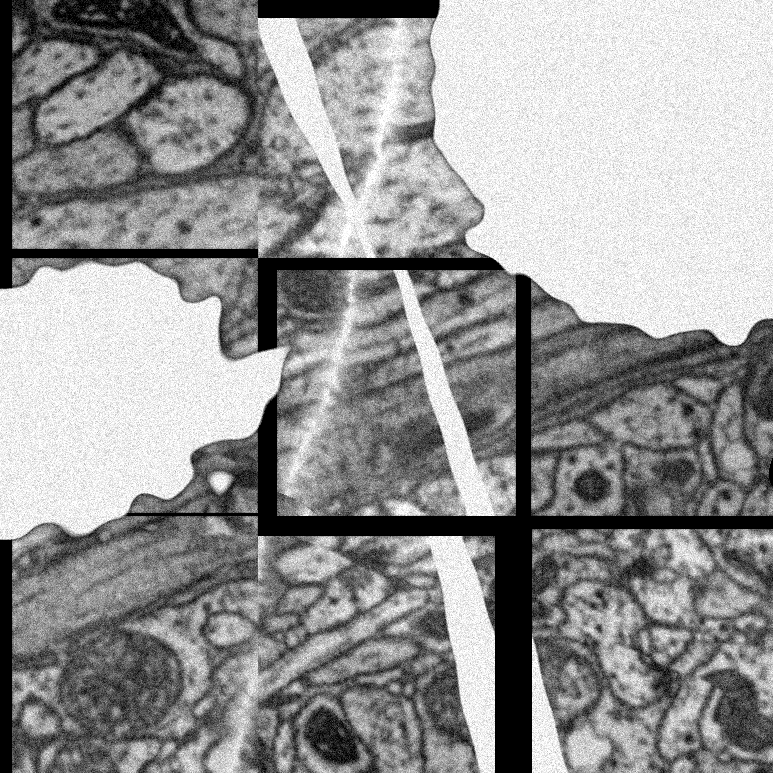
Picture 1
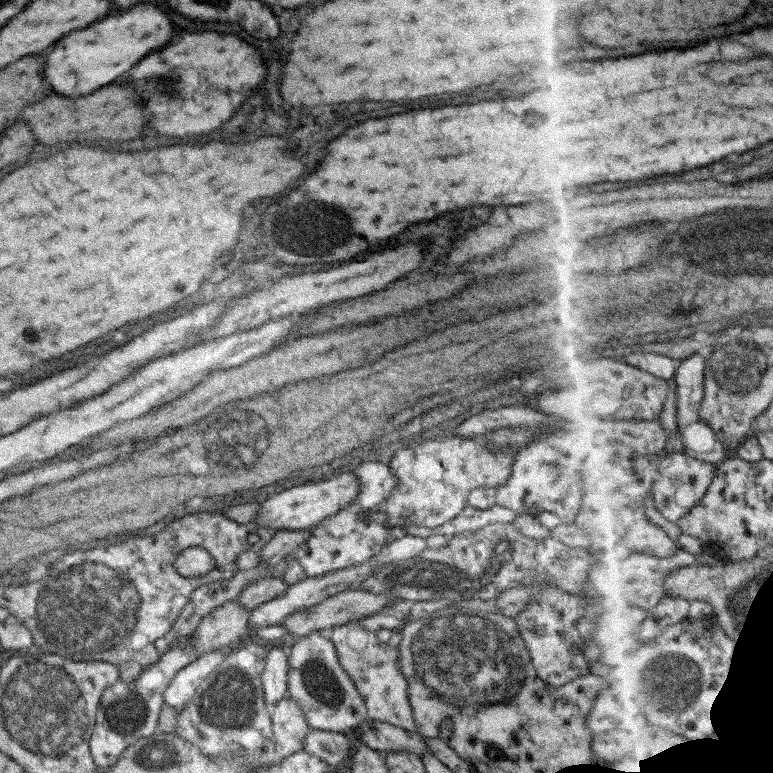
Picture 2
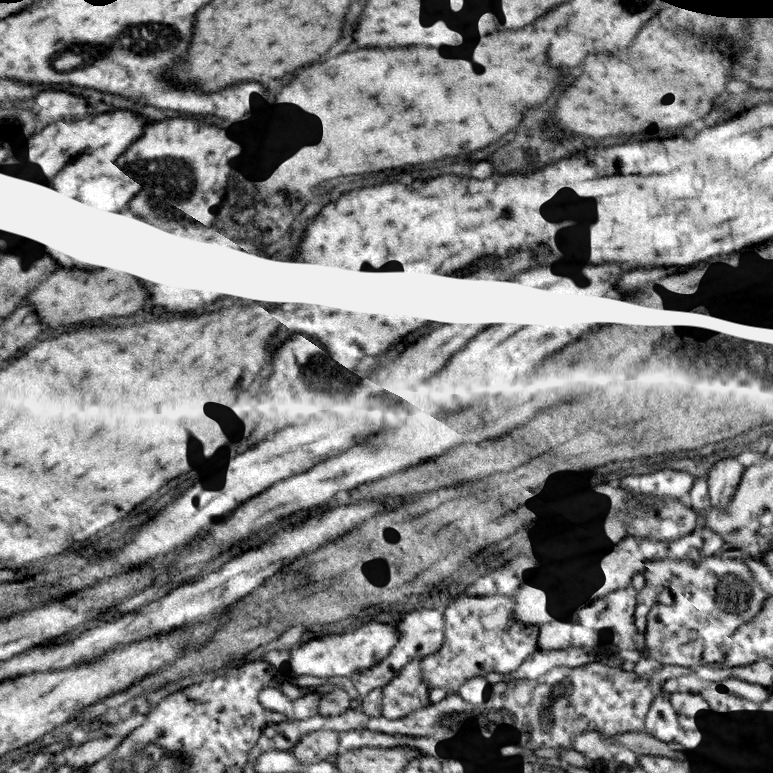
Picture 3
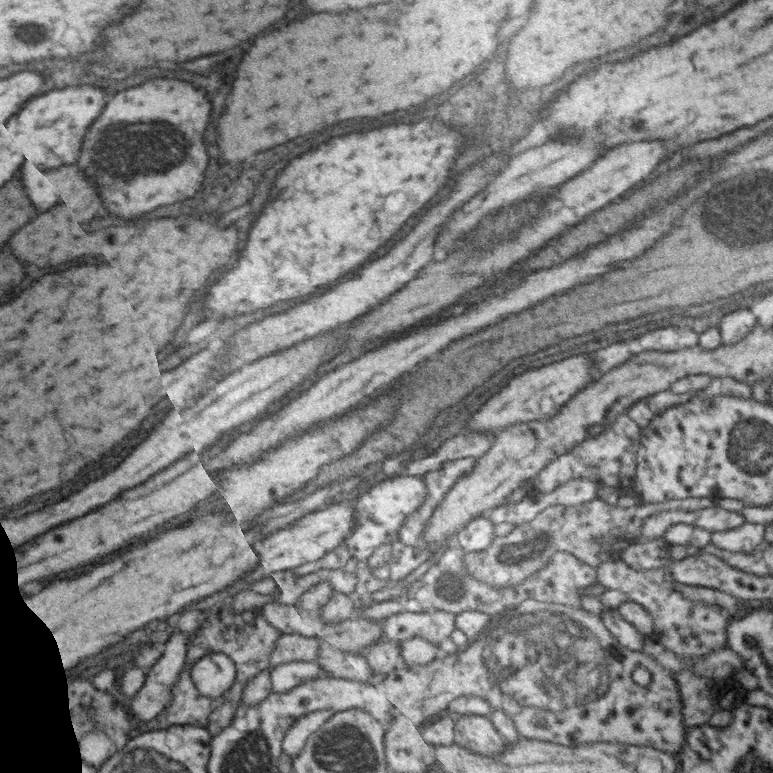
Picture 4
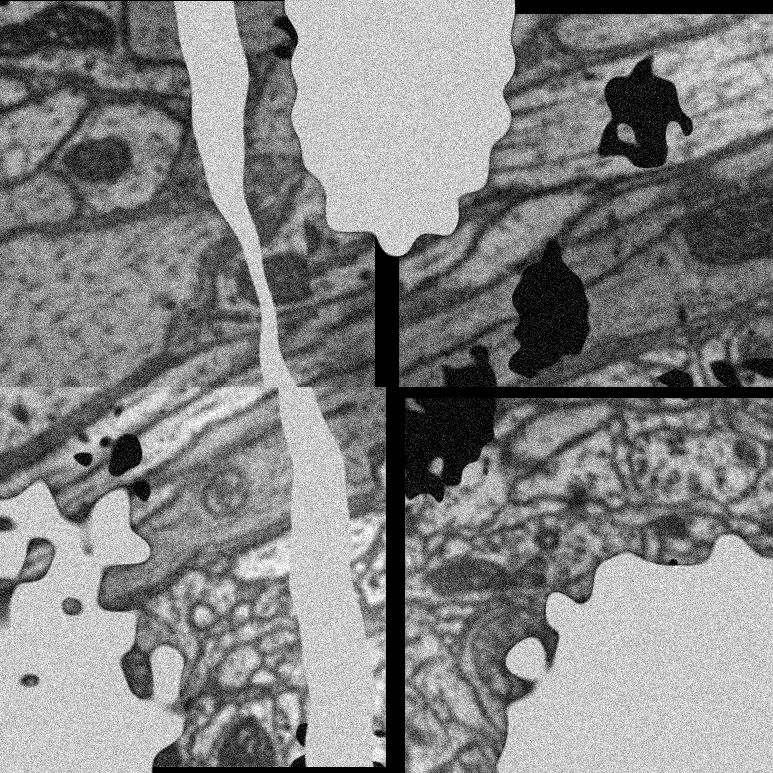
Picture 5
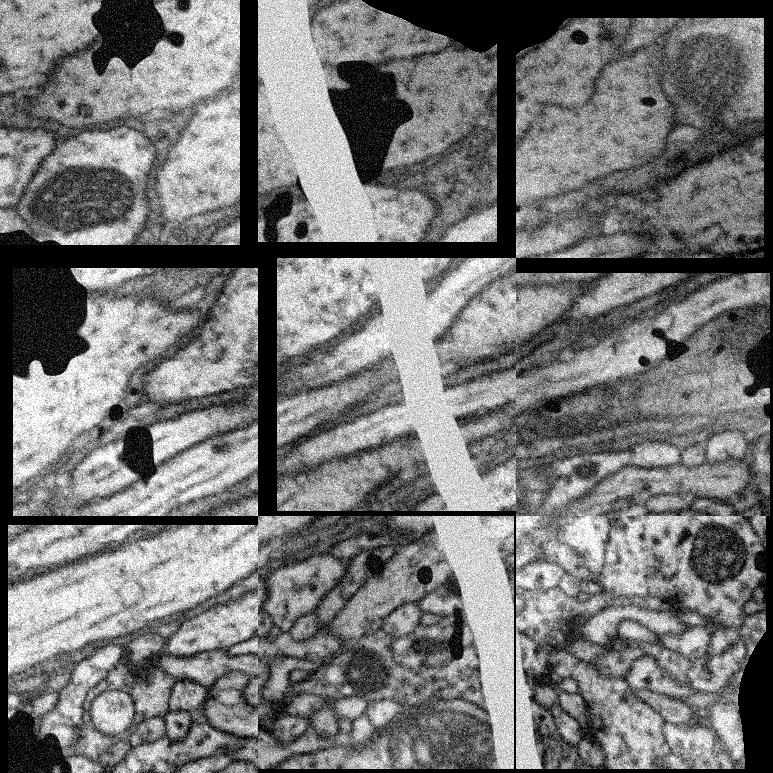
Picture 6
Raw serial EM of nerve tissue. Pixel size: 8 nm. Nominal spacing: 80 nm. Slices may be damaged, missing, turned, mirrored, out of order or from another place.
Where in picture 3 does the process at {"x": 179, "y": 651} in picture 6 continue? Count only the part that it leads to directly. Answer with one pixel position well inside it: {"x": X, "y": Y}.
{"x": 338, "y": 656}

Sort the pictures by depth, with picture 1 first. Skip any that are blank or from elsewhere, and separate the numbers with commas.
1, 2, 5, 3, 4, 6

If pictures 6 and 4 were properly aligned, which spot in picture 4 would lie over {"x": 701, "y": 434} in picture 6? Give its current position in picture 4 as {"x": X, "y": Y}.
{"x": 716, "y": 312}

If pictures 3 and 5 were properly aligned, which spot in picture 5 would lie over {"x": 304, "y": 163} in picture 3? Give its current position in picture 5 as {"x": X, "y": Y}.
{"x": 283, "y": 135}

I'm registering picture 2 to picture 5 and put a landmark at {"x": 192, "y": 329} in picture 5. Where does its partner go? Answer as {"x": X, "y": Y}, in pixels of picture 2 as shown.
{"x": 221, "y": 270}

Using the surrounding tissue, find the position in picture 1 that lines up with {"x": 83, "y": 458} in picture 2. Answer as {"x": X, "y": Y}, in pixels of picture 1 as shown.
{"x": 117, "y": 530}

